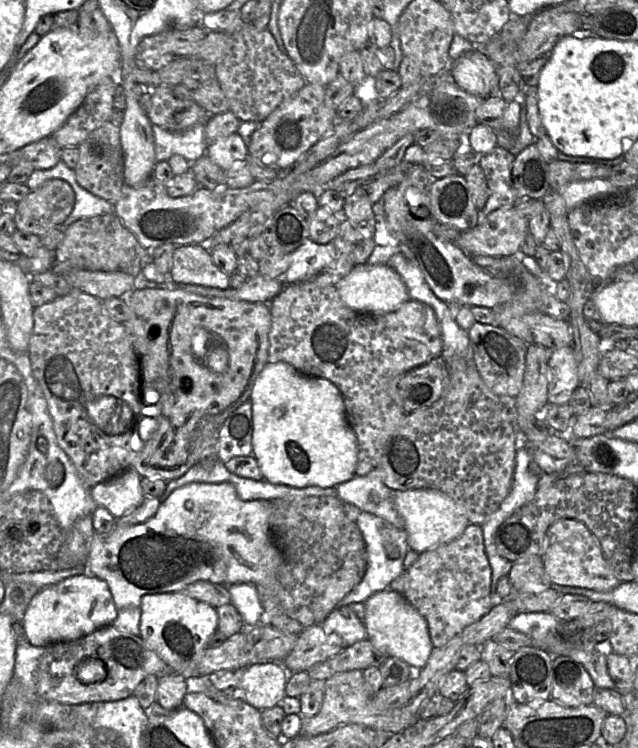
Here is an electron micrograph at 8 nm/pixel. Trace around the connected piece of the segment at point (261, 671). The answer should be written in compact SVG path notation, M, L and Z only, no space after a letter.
M282 662L250 665L239 672L243 700L258 710L274 707L285 697L289 677Z

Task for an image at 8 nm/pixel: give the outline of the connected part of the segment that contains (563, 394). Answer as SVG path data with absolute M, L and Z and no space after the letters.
M572 347L552 351L548 363L548 380L548 405L568 403L580 385L577 360Z

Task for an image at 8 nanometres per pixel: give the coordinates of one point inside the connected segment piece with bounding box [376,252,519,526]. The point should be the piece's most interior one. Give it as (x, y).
(465, 444)

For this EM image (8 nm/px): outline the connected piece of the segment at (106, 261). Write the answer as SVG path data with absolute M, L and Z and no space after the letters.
M104 214L90 218L80 219L69 225L64 239L55 251L56 259L64 265L71 265L73 269L104 272L122 272L137 279L142 268L148 261L148 250L143 248L136 236L128 230L115 214Z

